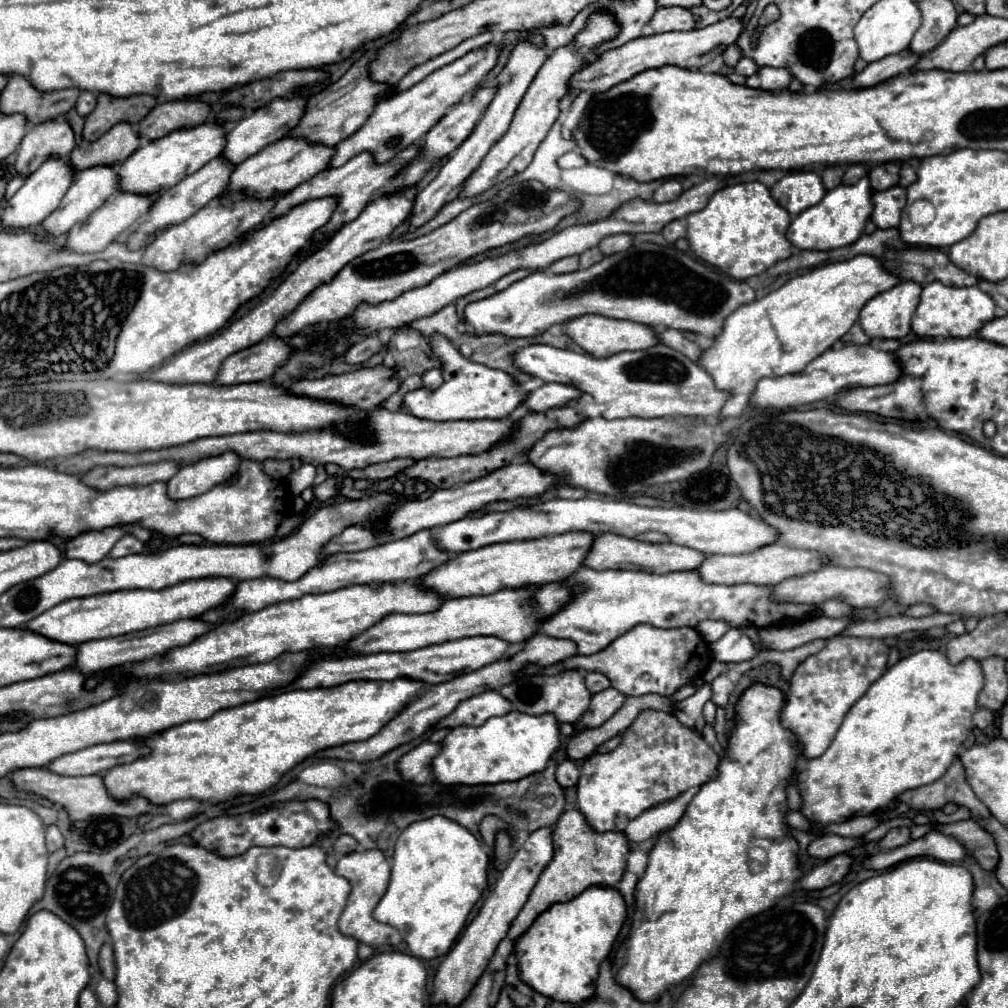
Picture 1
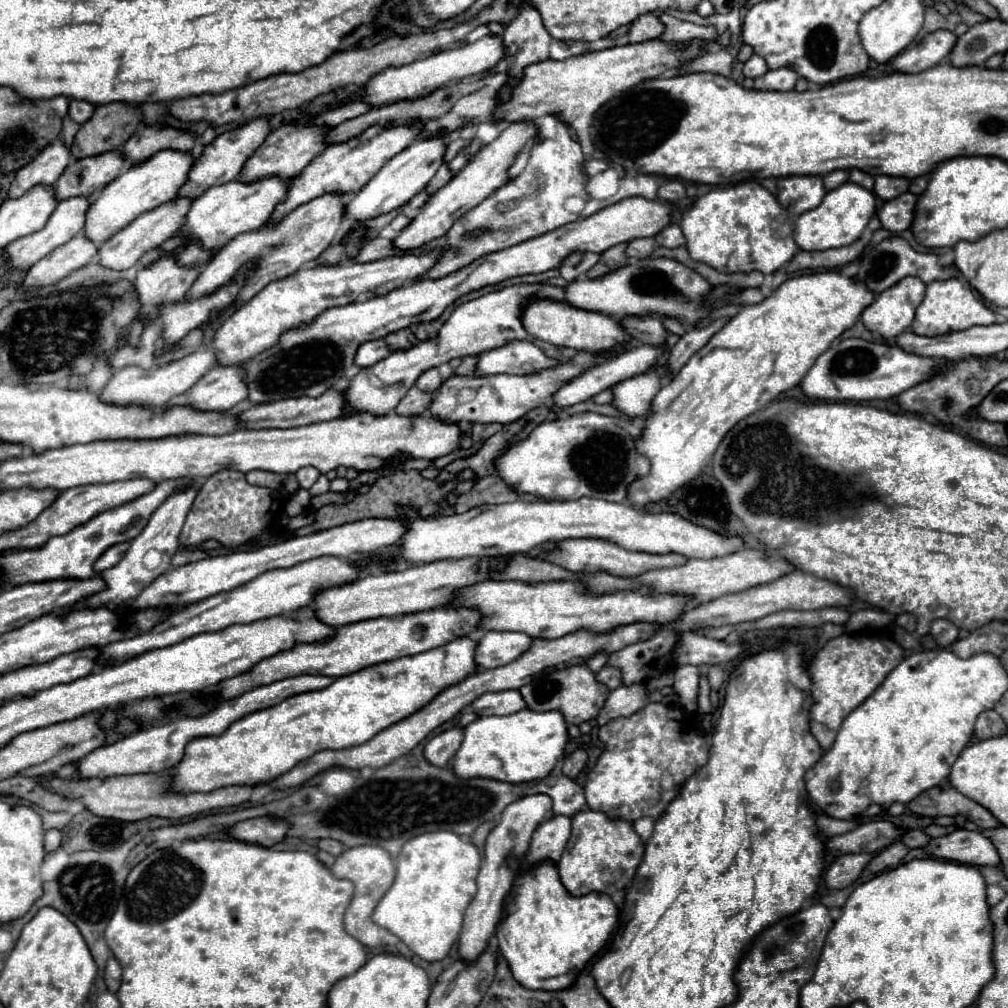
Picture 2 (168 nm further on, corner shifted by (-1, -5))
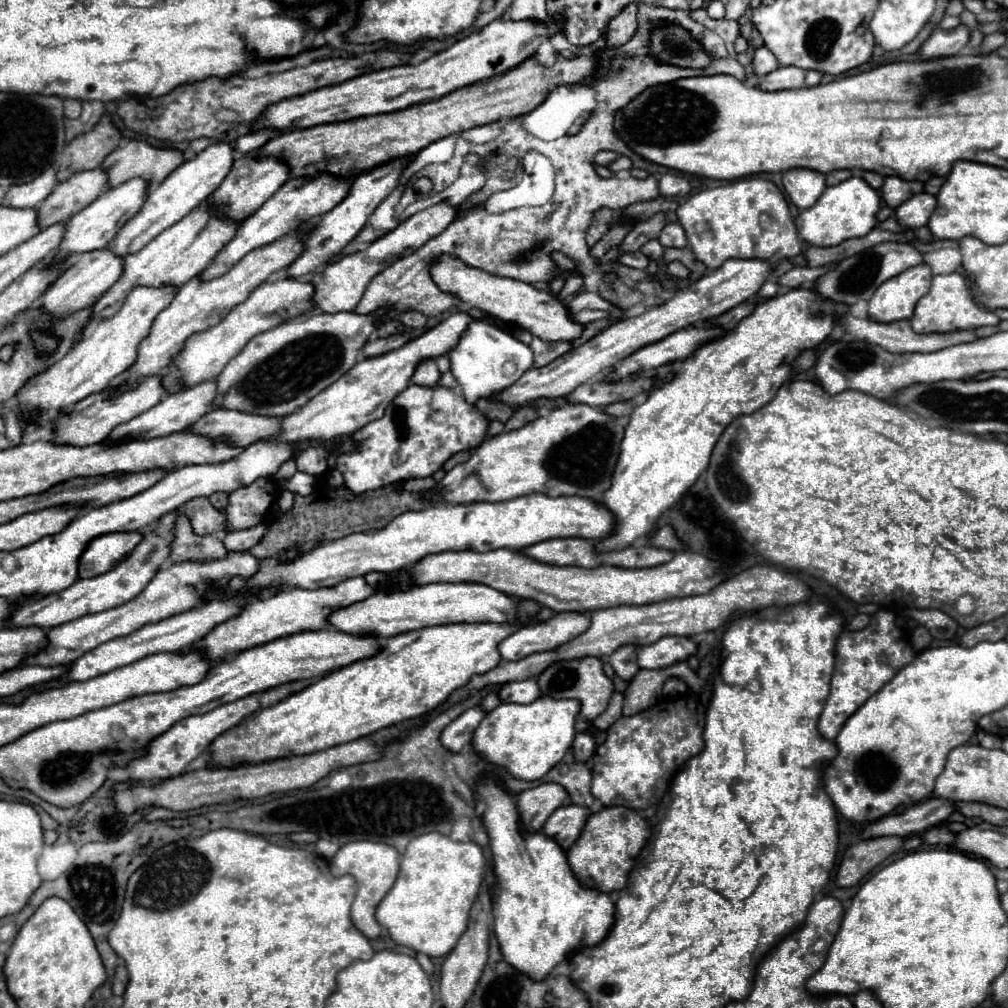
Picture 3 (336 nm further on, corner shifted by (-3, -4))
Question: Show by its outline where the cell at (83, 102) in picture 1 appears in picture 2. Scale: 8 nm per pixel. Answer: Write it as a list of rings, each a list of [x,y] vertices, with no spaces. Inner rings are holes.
[[[73,99],[69,103],[69,115],[77,123],[85,123],[93,115],[93,111],[95,111],[95,107],[91,103],[87,103],[87,101],[75,101]]]

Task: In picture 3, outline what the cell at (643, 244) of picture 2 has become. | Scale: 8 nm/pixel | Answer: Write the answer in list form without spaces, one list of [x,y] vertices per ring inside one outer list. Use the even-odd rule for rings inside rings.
[[[649,240],[649,242],[641,248],[641,252],[643,252],[645,256],[653,258],[655,262],[659,262],[659,260],[661,260],[661,256],[663,256],[663,252],[665,252],[665,248],[663,248],[657,240]]]

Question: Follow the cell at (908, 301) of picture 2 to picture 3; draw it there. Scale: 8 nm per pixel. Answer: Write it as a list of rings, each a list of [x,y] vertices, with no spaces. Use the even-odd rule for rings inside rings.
[[[923,262],[885,280],[869,300],[869,318],[877,322],[909,320],[919,298],[929,292],[931,276],[931,266]]]

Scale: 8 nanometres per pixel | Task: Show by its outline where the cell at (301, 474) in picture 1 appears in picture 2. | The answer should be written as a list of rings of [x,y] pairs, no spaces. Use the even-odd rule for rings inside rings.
[[[303,467],[303,469],[299,469],[295,475],[297,475],[297,481],[299,481],[299,487],[301,487],[301,489],[309,489],[309,487],[317,481],[319,471],[317,471],[315,467]]]

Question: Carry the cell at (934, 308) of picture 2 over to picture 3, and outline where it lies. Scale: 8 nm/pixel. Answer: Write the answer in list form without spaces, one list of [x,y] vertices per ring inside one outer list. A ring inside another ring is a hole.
[[[951,272],[933,276],[929,294],[917,302],[915,314],[909,322],[915,332],[923,334],[923,332],[955,332],[955,330],[973,330],[979,326],[997,326],[1001,320],[993,312],[977,306],[965,278],[959,272]]]

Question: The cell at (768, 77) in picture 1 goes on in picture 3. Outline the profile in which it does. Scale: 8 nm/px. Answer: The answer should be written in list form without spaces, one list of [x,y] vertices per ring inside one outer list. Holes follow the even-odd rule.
[[[779,66],[775,72],[769,72],[761,78],[761,90],[789,90],[789,88],[803,88],[805,86],[805,70],[797,66]]]

